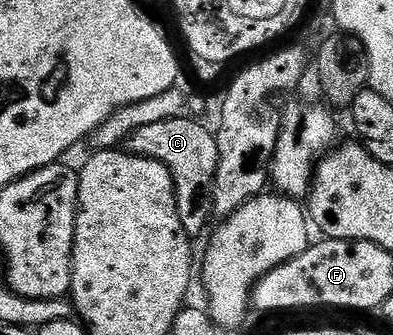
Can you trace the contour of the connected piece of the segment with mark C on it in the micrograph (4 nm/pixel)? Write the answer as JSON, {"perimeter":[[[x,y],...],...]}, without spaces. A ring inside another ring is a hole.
{"perimeter":[[[180,117],[157,121],[153,125],[141,125],[132,131],[126,140],[126,150],[133,155],[143,155],[146,159],[156,159],[169,169],[177,197],[177,213],[185,233],[198,237],[213,220],[211,198],[215,188],[215,174],[219,164],[216,132],[210,127],[202,127],[195,117]]]}

